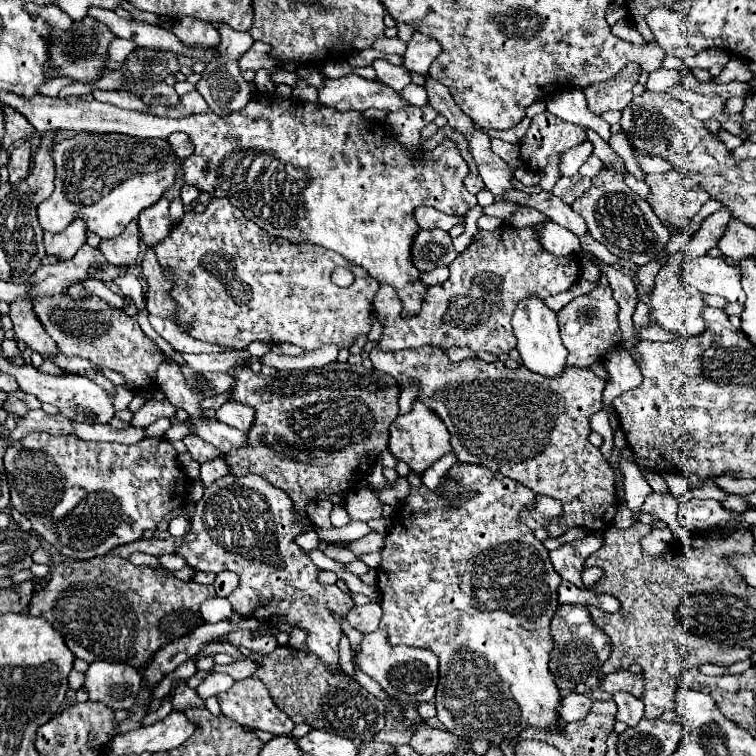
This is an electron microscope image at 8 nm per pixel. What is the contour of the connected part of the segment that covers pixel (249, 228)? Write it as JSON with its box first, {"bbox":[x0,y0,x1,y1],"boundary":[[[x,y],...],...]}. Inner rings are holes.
{"bbox":[155,199,379,351],"boundary":[[[213,199],[203,213],[185,213],[185,217],[173,225],[171,233],[155,247],[155,253],[165,275],[173,279],[171,295],[179,305],[177,315],[181,321],[193,325],[189,335],[199,341],[233,349],[245,349],[251,341],[293,343],[307,351],[315,351],[329,343],[345,349],[357,337],[371,331],[373,299],[379,291],[379,283],[371,279],[363,267],[351,265],[335,251],[311,243],[293,245],[287,239],[267,235],[267,231],[233,207],[229,199]],[[335,267],[351,269],[355,283],[347,289],[337,287],[331,281],[331,271]]]}

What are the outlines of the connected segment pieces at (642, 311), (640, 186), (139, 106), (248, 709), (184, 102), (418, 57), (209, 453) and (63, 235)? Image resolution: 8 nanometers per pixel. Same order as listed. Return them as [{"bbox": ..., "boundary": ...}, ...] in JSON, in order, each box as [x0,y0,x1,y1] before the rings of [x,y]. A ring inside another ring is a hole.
[{"bbox":[633,301,649,327],"boundary":[[[643,301],[637,303],[637,309],[633,313],[633,323],[641,325],[641,327],[645,327],[649,323],[649,309],[647,309],[647,305]]]},{"bbox":[623,173,649,199],"boundary":[[[623,173],[623,177],[625,177],[625,183],[639,195],[639,197],[643,197],[643,199],[647,199],[647,195],[649,195],[649,187],[641,181],[641,179],[637,179],[633,173]]]},{"bbox":[93,89,148,113],"boundary":[[[95,89],[95,91],[93,91],[93,97],[95,97],[97,101],[111,103],[111,105],[115,105],[115,107],[137,109],[137,111],[148,113],[147,105],[145,105],[137,95],[131,95],[131,93],[127,93],[127,91],[101,91],[101,89]]]},{"bbox":[217,677,312,738],"boundary":[[[247,677],[247,679],[235,681],[229,691],[217,695],[217,701],[221,705],[221,713],[223,715],[227,715],[227,717],[235,719],[239,725],[247,725],[251,729],[271,731],[273,735],[292,735],[294,738],[303,737],[312,729],[310,725],[304,723],[297,724],[293,729],[293,721],[287,719],[287,715],[283,715],[275,707],[275,703],[273,703],[273,699],[271,699],[265,683],[261,683],[261,679],[255,679],[255,677]]]},{"bbox":[149,91,207,119],"boundary":[[[191,91],[187,95],[181,97],[179,105],[177,107],[149,107],[151,113],[155,115],[163,115],[163,117],[175,117],[175,119],[181,119],[181,117],[187,117],[187,115],[193,115],[193,113],[203,113],[207,111],[207,103],[203,101],[203,97],[197,93],[197,91]]]},{"bbox":[403,31,443,75],"boundary":[[[419,31],[413,33],[411,41],[407,43],[407,51],[403,55],[403,65],[409,71],[427,75],[431,63],[439,57],[439,51],[443,47],[439,47],[439,43],[435,39],[431,39],[429,35],[423,35]]]},{"bbox":[183,435,221,463],"boundary":[[[187,435],[187,437],[183,439],[183,443],[187,445],[187,451],[193,455],[193,459],[195,459],[195,461],[199,461],[199,463],[205,463],[205,461],[217,459],[217,457],[221,455],[221,451],[219,451],[219,449],[211,447],[207,441],[199,439],[197,435]]]},{"bbox":[43,219,87,259],"boundary":[[[75,219],[75,223],[71,223],[71,227],[61,231],[59,235],[51,235],[45,231],[43,239],[45,239],[47,255],[59,255],[63,259],[71,259],[75,251],[81,245],[85,245],[85,229],[87,225],[81,219]]]}]

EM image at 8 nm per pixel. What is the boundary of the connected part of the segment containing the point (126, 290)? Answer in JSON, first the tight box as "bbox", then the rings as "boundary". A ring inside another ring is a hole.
{"bbox":[115,273,145,313],"boundary":[[[127,273],[127,275],[123,275],[123,277],[117,277],[115,283],[117,283],[117,287],[121,289],[121,293],[123,293],[125,297],[133,299],[133,303],[137,305],[137,313],[141,313],[141,309],[145,307],[145,297],[143,297],[143,289],[141,289],[139,279],[137,279],[135,275]]]}

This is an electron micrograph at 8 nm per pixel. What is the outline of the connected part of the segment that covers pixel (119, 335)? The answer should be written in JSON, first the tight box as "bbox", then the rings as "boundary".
{"bbox":[33,295,161,389],"boundary":[[[91,295],[83,301],[63,299],[59,297],[43,297],[41,301],[33,301],[39,321],[47,329],[47,333],[57,343],[59,351],[65,355],[87,357],[95,365],[103,369],[113,369],[121,373],[129,387],[135,389],[153,389],[155,373],[161,361],[155,361],[159,355],[159,347],[141,331],[135,317],[129,317],[123,309],[111,307],[107,301]]]}

